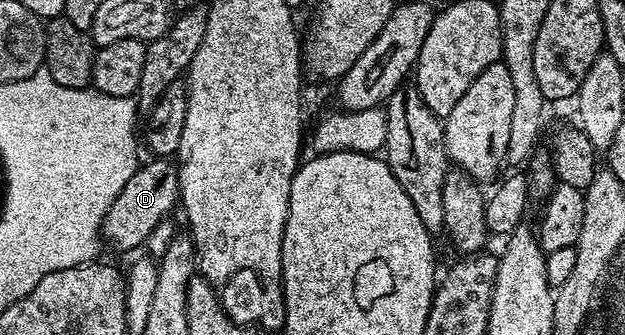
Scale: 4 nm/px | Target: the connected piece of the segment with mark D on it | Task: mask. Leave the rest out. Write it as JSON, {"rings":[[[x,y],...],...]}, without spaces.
{"rings":[[[152,157],[149,163],[141,162],[137,166],[136,172],[122,185],[122,191],[116,195],[116,200],[112,203],[112,208],[106,213],[102,235],[105,240],[108,239],[120,251],[132,251],[135,247],[143,248],[150,236],[150,232],[163,219],[169,218],[173,214],[172,206],[177,206],[180,198],[180,172],[177,164],[168,157]]]}

